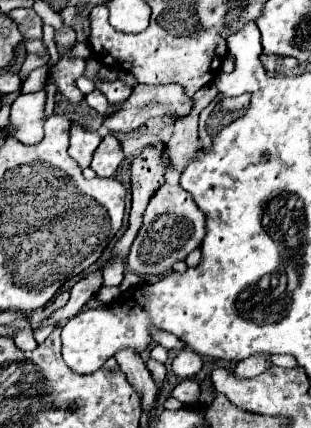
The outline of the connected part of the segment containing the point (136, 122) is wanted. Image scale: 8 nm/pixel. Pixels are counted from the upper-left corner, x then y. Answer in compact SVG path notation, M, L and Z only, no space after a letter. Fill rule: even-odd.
M136 86L128 102L108 118L108 132L132 132L144 126L150 118L174 114L188 116L194 102L182 94L180 86Z

